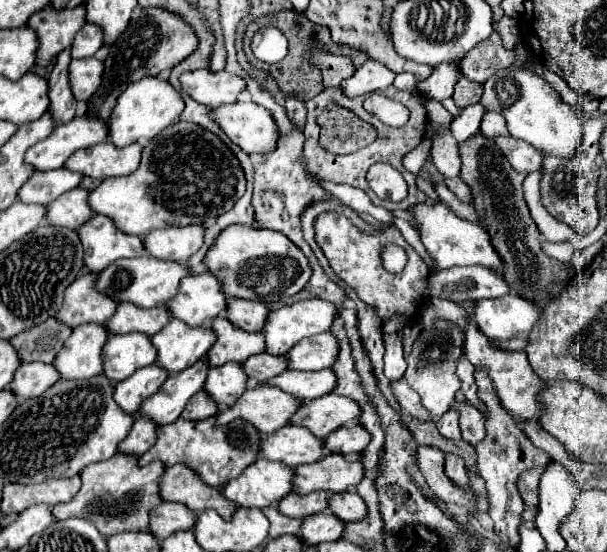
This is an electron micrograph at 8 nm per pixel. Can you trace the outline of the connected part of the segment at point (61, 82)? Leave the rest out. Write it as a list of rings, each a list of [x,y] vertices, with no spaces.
[[[69,50],[61,52],[57,56],[57,64],[49,76],[49,114],[55,124],[71,122],[75,116],[75,98],[69,90],[69,78],[67,78],[67,66],[69,66]]]

